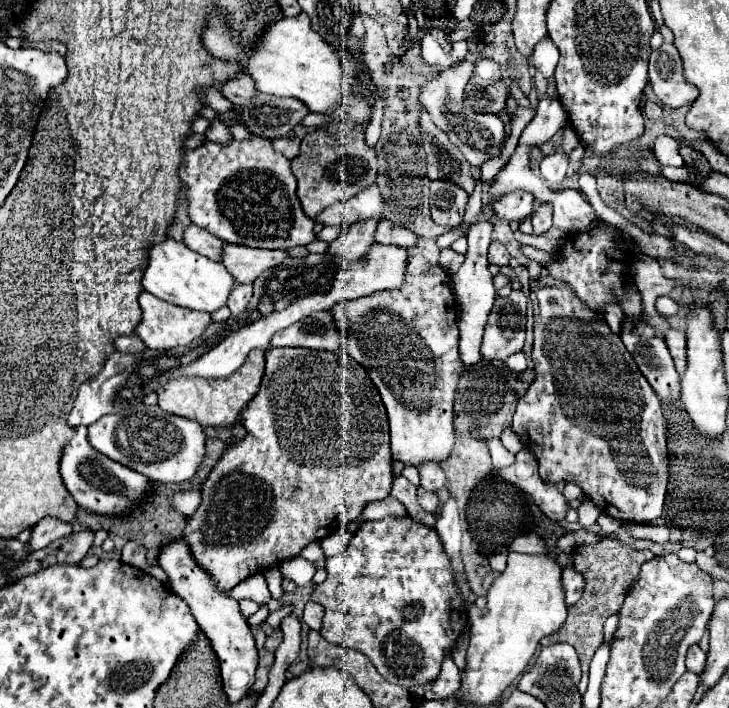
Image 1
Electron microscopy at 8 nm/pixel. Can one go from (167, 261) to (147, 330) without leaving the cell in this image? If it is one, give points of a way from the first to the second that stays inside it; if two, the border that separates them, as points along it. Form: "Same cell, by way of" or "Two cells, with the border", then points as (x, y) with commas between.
Two cells, with the border (144, 291), (153, 294), (160, 300), (170, 302), (170, 304), (211, 314)

